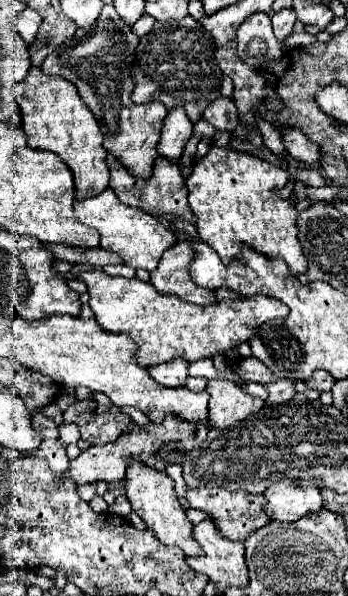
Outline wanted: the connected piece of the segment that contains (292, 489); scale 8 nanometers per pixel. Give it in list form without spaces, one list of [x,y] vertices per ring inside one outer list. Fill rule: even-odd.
[[[279,480],[265,492],[267,514],[271,520],[295,522],[309,512],[323,508],[317,486],[297,486],[293,480]]]

